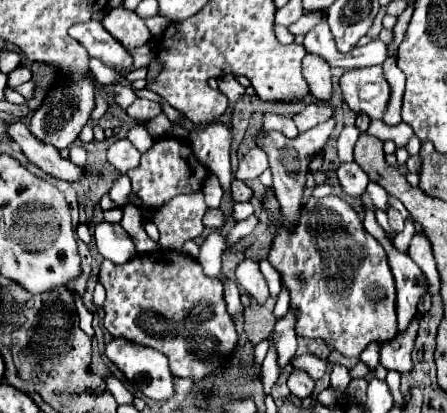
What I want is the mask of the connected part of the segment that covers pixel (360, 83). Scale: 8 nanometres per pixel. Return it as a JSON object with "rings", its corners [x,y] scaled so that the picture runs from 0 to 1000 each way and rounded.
{"rings":[[[852,162],[772,172],[763,186],[763,220],[794,278],[826,278],[826,288],[852,288],[875,230],[870,201],[857,186]]]}

